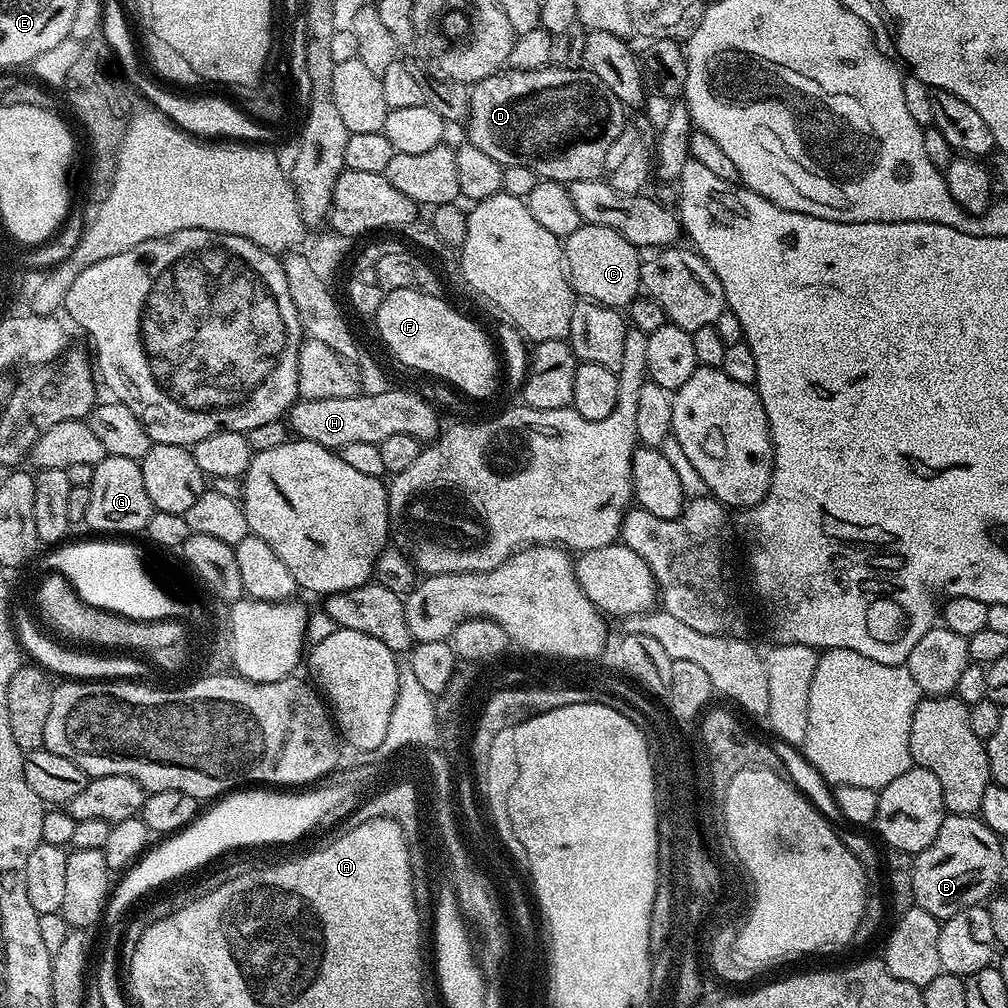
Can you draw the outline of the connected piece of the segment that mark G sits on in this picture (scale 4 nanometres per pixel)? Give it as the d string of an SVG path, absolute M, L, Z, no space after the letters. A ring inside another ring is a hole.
M105 455L94 466L94 478L88 485L90 504L83 523L96 532L140 532L148 526L154 511L150 494L146 494L146 482L142 482L142 470L137 461L121 456Z

